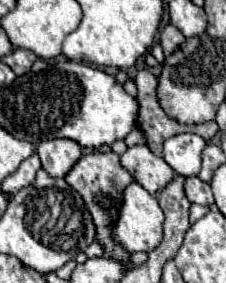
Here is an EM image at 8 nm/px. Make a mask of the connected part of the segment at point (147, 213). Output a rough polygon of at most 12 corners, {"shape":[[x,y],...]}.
{"shape":[[136,181],[124,191],[114,237],[154,251],[164,211]]}

